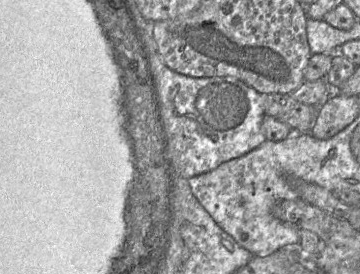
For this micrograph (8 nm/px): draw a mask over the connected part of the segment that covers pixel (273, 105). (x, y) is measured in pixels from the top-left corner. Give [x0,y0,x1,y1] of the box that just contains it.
[265,94,317,132]

